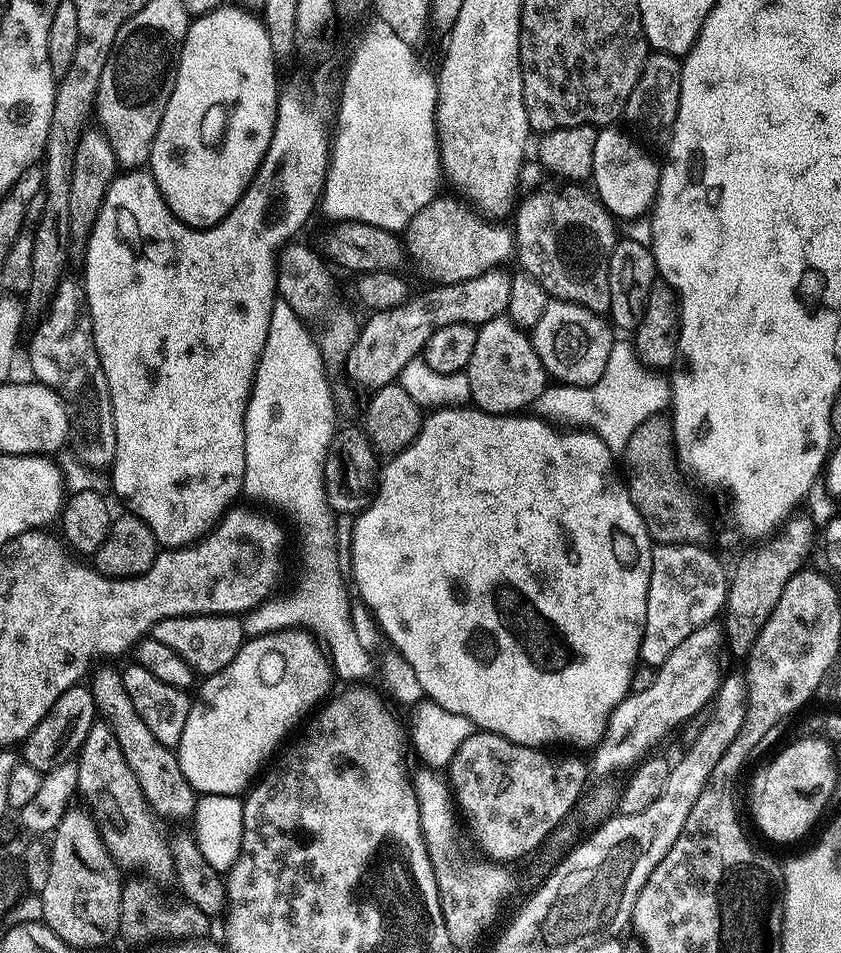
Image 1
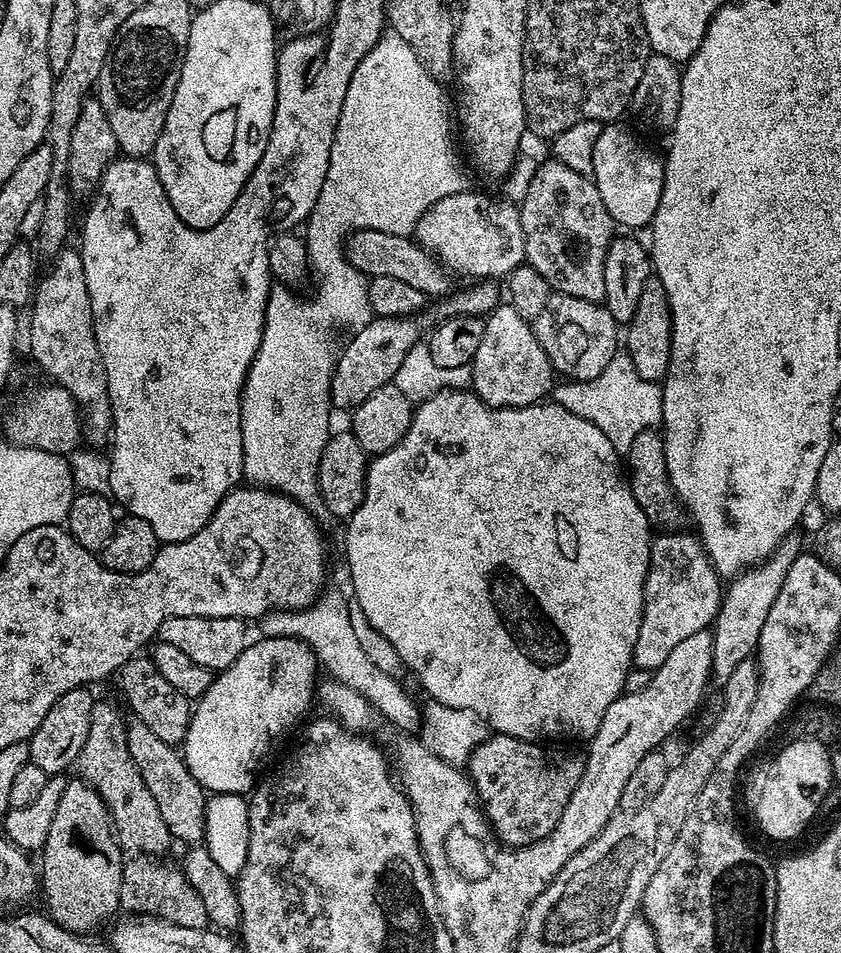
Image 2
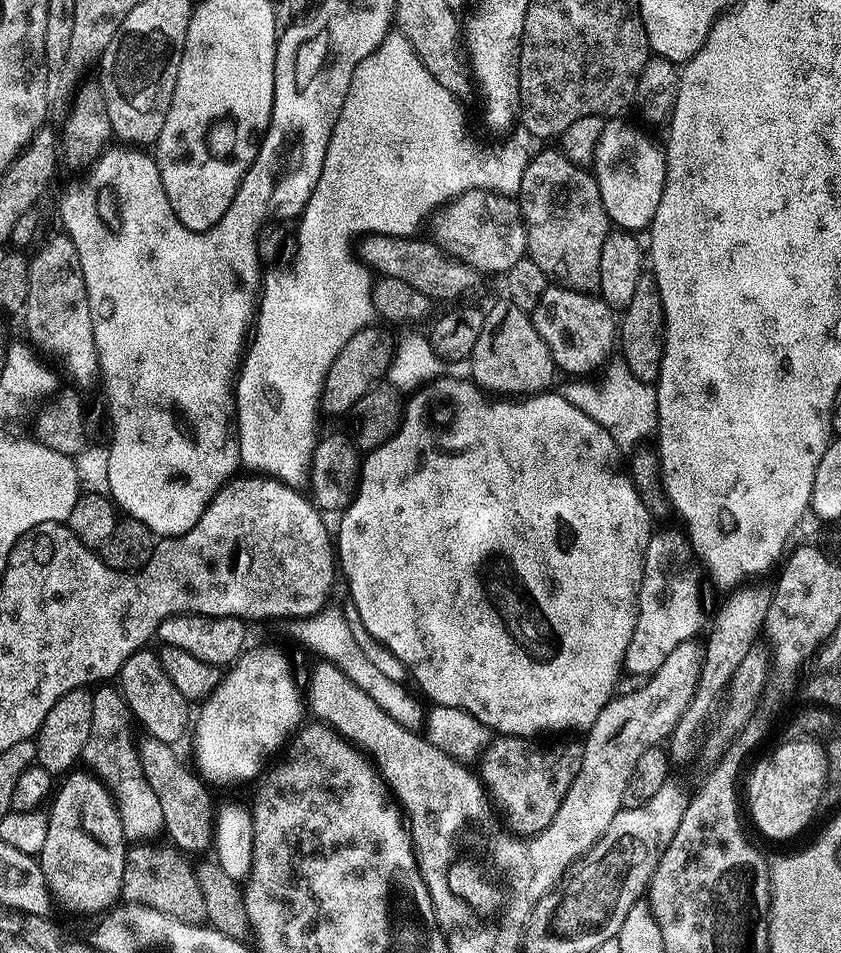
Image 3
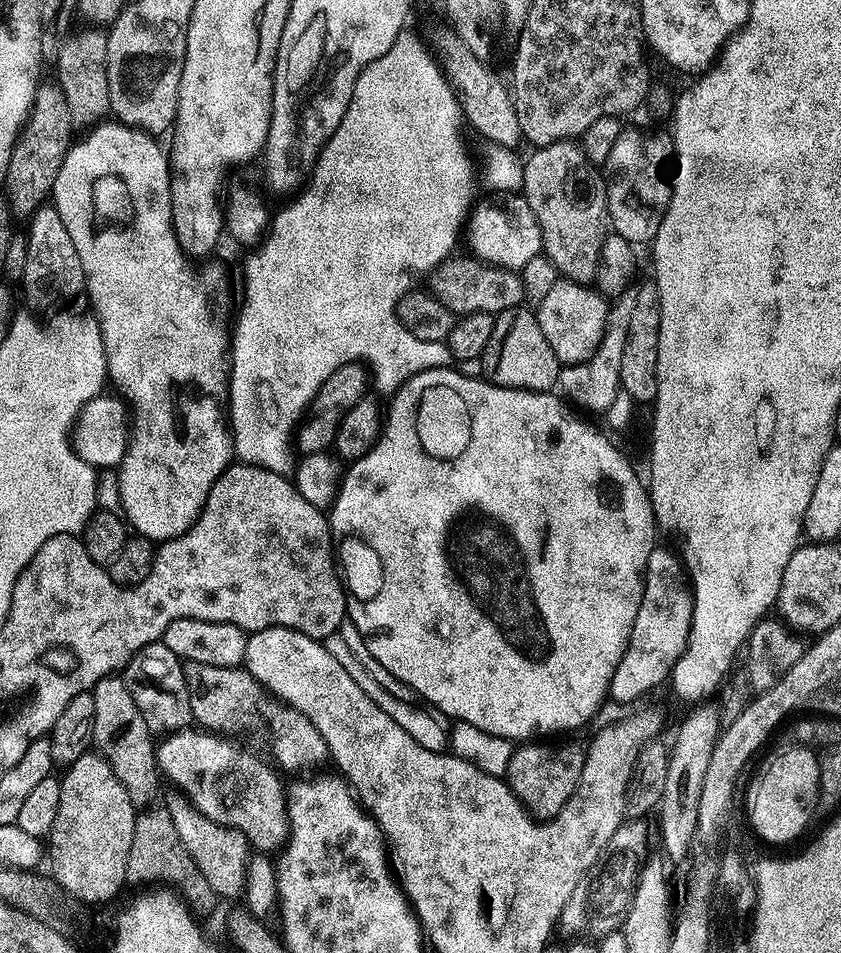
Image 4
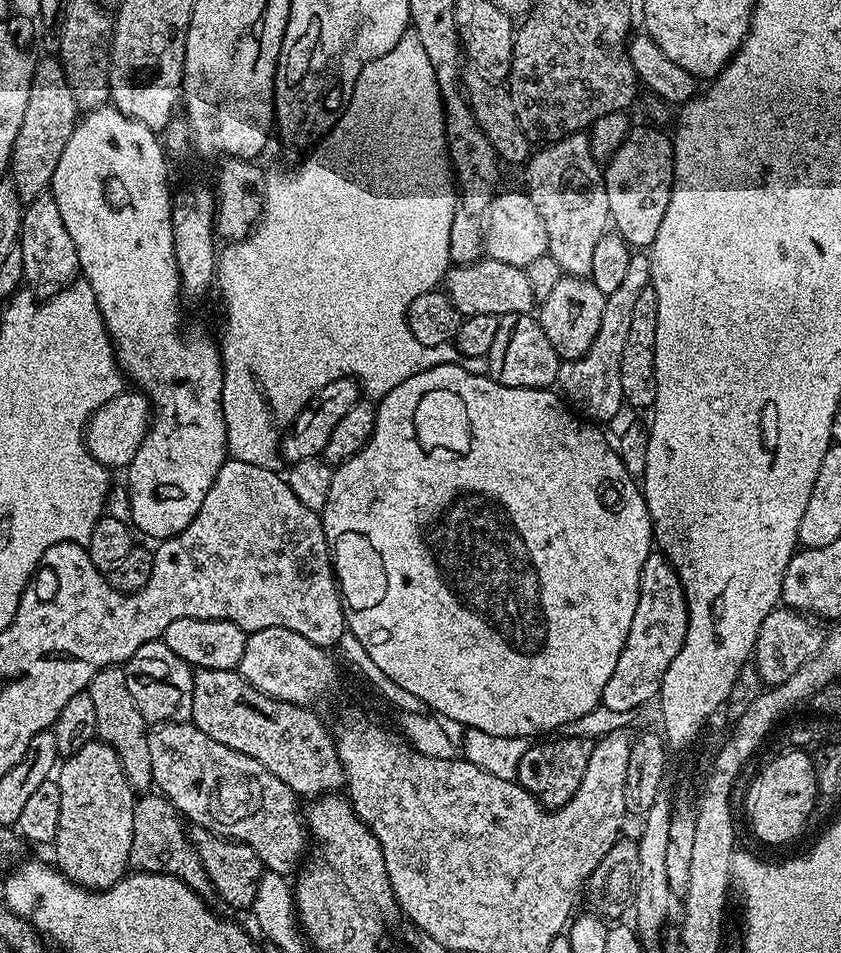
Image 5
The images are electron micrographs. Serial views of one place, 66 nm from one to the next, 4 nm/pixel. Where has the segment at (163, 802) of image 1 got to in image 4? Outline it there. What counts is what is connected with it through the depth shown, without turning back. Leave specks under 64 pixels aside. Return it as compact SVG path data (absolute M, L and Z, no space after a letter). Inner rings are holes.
M172 790L166 807L174 822L174 830L178 830L178 838L182 838L182 846L186 846L186 854L194 858L194 866L202 870L202 875L206 882L210 882L217 897L239 897L245 891L246 879L250 874L249 868L246 868L248 852L250 853L248 839L235 828L228 828L225 824L206 818L206 814L199 812L191 800L179 790Z

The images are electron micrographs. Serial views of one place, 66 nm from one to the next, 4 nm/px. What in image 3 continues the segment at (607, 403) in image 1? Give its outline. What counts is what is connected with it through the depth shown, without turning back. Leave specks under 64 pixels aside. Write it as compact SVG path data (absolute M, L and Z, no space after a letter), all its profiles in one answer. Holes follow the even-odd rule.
M623 362L611 364L607 365L601 384L572 382L576 384L568 384L562 388L562 395L578 410L582 410L582 414L601 424L610 434L610 438L614 438L621 453L628 454L633 451L631 448L635 444L642 443L647 436L649 439L656 431L656 390L655 387L634 378Z

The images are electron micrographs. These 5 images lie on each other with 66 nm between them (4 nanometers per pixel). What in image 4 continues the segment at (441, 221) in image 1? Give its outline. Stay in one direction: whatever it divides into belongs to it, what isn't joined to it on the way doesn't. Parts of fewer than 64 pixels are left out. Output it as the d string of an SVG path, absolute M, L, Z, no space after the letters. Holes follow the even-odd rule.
M492 194L489 200L477 199L466 220L466 240L467 236L471 255L498 268L522 269L530 258L541 255L544 247L534 210L523 194Z

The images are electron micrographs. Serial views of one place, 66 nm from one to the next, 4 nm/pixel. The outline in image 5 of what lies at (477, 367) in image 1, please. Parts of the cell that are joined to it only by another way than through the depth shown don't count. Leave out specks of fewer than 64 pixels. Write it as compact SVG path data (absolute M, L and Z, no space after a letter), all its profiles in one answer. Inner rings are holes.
M507 313L498 319L498 334L488 351L487 375L502 386L511 388L547 388L556 384L556 375L562 363L559 354L550 346L550 338L542 330L539 319L529 313Z

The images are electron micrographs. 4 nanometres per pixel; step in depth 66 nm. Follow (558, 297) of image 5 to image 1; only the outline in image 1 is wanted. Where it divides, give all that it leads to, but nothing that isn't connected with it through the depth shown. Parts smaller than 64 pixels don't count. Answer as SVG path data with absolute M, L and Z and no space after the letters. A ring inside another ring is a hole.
M555 298L549 299L542 318L538 318L538 326L530 329L532 345L549 377L562 384L573 384L575 388L585 388L602 378L614 343L612 332L613 325L601 313Z

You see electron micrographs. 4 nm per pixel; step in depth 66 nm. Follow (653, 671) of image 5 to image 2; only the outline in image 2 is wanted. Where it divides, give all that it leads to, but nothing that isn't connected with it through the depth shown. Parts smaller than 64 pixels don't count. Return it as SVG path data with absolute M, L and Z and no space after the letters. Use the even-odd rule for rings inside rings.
M668 530L657 535L652 541L650 550L650 562L648 563L648 573L644 583L644 613L642 614L642 626L638 626L638 642L634 642L634 654L632 655L633 665L638 669L648 668L655 670L670 658L670 650L678 646L678 642L690 638L690 634L698 634L705 631L715 621L716 614L720 610L722 599L722 577L712 565L704 550L704 545L700 543L695 535L687 536L684 530Z

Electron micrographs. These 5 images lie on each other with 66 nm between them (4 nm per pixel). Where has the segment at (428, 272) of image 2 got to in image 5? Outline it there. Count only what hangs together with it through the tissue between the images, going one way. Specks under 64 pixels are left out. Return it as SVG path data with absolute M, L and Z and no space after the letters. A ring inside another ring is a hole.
M482 258L475 263L451 265L442 284L445 294L463 317L486 314L499 318L507 313L531 313L536 304L524 270L497 260Z

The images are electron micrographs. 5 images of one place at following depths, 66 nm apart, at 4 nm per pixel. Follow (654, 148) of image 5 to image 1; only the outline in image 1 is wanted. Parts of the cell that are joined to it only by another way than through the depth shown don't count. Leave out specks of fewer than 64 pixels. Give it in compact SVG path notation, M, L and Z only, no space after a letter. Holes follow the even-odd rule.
M604 126L597 131L590 180L591 183L596 183L594 192L604 209L623 221L622 219L632 220L643 212L645 215L655 204L656 191L660 185L661 165L655 164L627 131L619 132L618 129L616 126Z

